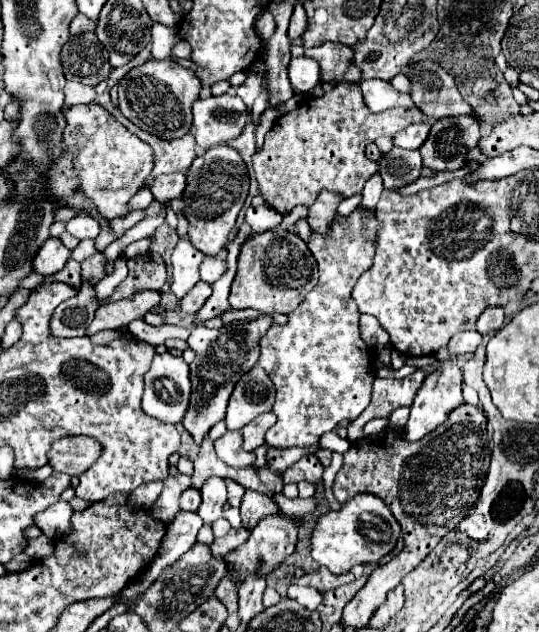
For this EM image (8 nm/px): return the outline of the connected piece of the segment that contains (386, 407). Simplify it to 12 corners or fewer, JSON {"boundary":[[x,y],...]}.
{"boundary":[[416,369],[404,379],[376,377],[372,401],[350,423],[348,439],[362,437],[374,417],[410,407],[424,377]]}

